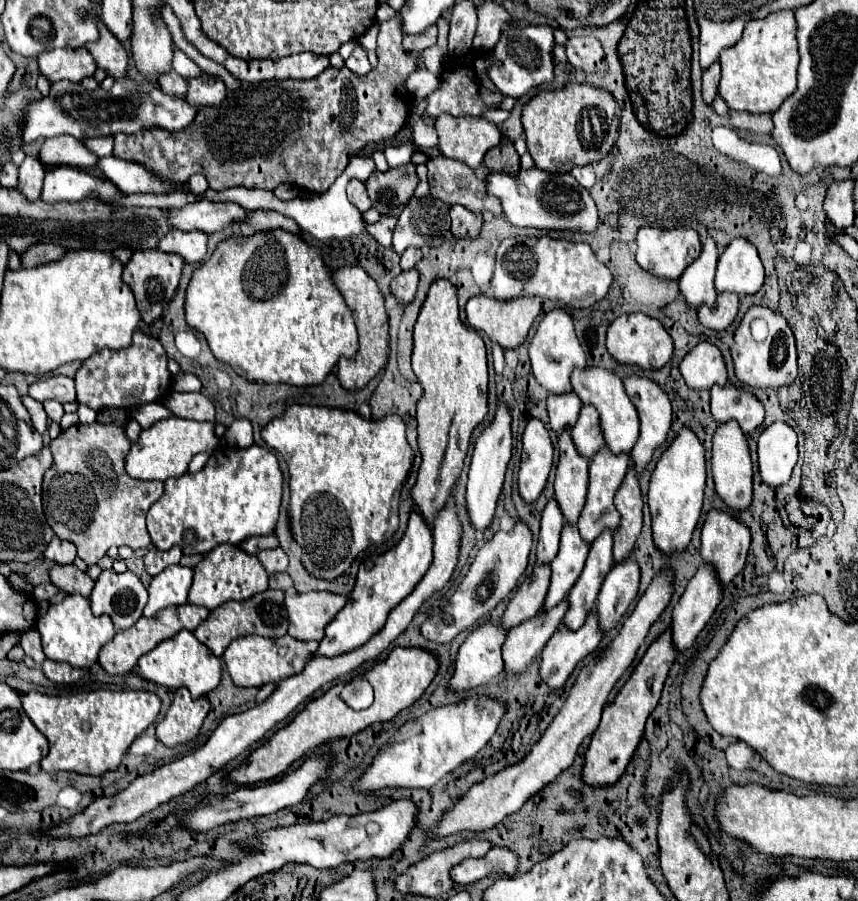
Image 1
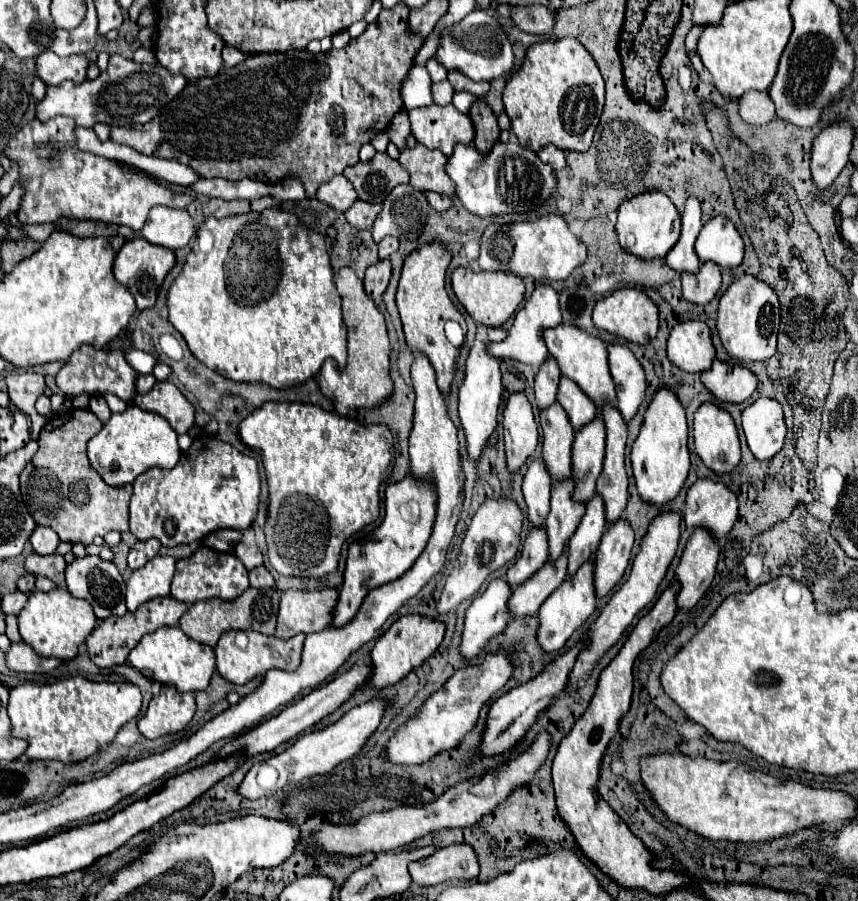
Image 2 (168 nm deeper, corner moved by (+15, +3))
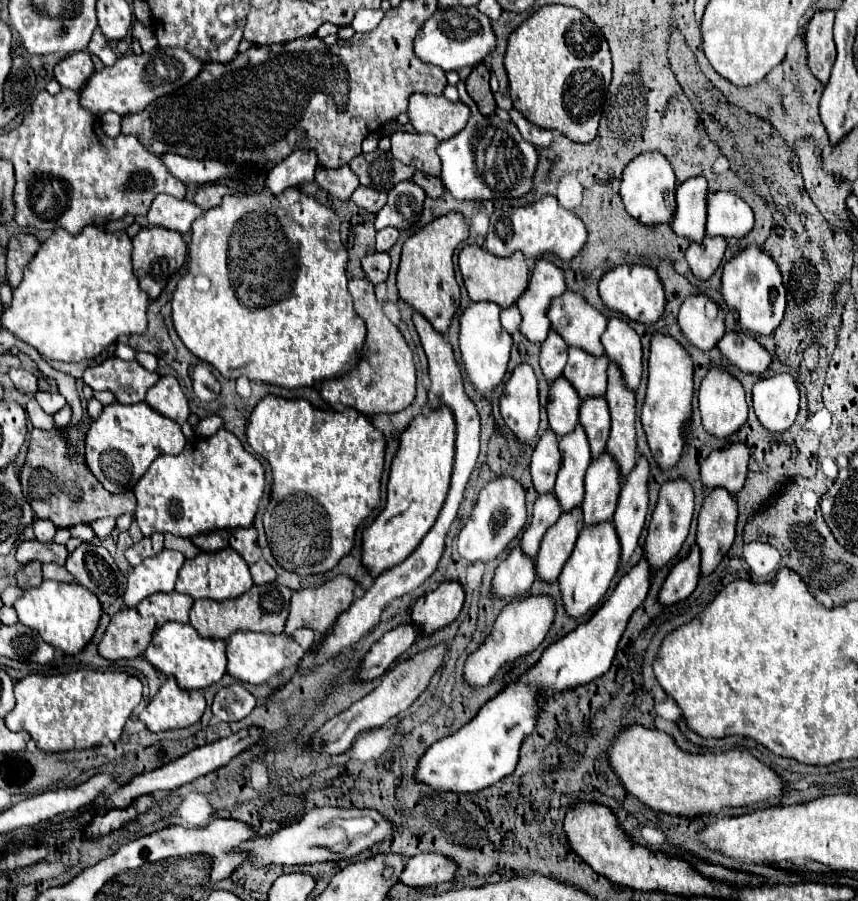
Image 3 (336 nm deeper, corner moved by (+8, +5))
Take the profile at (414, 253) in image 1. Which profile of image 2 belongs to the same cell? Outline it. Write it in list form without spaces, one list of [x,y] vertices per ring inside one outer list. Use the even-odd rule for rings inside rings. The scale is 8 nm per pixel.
[[[392,236],[384,238],[384,240],[378,244],[378,248],[380,248],[380,260],[390,258],[390,256],[392,256],[392,254],[398,250],[398,246],[400,246],[398,238],[392,238]]]

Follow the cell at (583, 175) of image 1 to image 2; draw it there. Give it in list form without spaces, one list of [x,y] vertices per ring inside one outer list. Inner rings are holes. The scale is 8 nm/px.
[[[554,146],[542,148],[542,150],[538,152],[538,156],[540,156],[542,162],[550,164],[556,172],[560,172],[560,170],[564,170],[564,168],[568,166],[568,162],[566,162],[566,152],[562,152],[562,150],[554,148]]]

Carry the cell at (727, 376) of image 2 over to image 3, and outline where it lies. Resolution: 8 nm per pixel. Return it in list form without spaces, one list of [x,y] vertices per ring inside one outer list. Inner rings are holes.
[[[725,332],[719,342],[719,350],[723,356],[735,364],[741,372],[751,372],[751,374],[761,374],[767,370],[771,362],[771,354],[767,348],[763,348],[753,336],[747,334],[737,334],[737,332]]]

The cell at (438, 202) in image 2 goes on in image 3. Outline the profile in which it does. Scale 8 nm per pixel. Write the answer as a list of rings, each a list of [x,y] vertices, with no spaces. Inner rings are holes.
[[[415,172],[413,182],[419,184],[419,186],[425,190],[425,194],[431,196],[431,198],[437,198],[437,196],[441,196],[441,194],[445,192],[443,182],[441,182],[437,176],[427,176],[427,174],[423,174],[423,172]]]

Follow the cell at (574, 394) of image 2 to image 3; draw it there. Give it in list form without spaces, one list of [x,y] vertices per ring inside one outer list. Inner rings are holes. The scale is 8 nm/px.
[[[569,348],[569,360],[563,370],[563,376],[575,386],[581,398],[601,396],[607,384],[607,366],[607,354],[595,358],[581,348]]]

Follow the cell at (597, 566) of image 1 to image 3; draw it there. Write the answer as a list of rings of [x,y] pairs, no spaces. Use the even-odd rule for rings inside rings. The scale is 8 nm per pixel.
[[[603,452],[599,458],[591,458],[585,476],[585,498],[583,514],[585,524],[597,524],[613,518],[619,490],[621,490],[621,470],[611,454]]]

